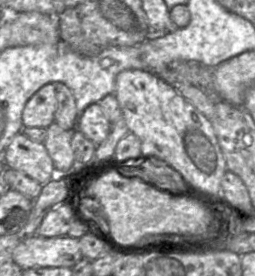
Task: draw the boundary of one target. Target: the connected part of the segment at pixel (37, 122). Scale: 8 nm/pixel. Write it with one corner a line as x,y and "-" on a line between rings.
45,84
26,102
22,112
24,127
48,128
57,110
55,85

